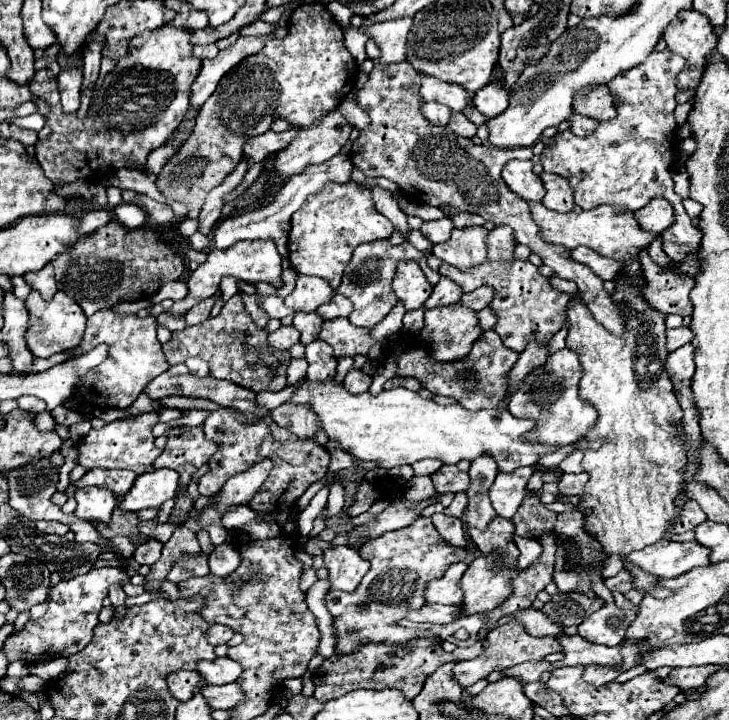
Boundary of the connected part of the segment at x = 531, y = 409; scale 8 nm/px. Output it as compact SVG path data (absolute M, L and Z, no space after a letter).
M561 349L547 359L547 363L529 373L517 393L509 399L509 413L517 419L537 421L537 429L543 431L545 439L537 439L543 445L571 445L587 433L597 421L597 411L579 397L581 363L575 351Z

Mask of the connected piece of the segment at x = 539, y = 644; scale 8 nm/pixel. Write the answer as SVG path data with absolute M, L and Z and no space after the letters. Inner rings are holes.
M517 621L497 625L495 629L491 629L487 633L487 641L489 641L489 647L485 649L483 655L479 655L471 661L459 661L455 665L453 675L461 683L461 687L469 687L469 685L477 683L479 679L485 679L491 671L501 671L505 667L511 667L511 665L517 665L517 663L523 663L523 661L531 661L531 659L543 659L549 653L561 651L561 643L557 639L553 639L553 637L541 637L541 639L533 637L525 631L523 625L517 625Z

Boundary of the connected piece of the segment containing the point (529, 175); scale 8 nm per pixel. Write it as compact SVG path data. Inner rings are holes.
M509 161L503 167L503 179L511 191L525 201L541 201L545 195L543 181L533 171L533 161Z

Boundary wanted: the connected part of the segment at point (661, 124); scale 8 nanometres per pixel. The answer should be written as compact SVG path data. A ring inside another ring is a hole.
M671 51L649 55L645 63L619 73L609 81L615 99L617 117L601 121L593 135L577 137L571 131L555 135L553 145L545 145L541 153L543 169L569 179L575 191L575 203L581 209L595 209L599 205L615 205L637 211L655 197L665 197L675 207L675 223L665 231L663 251L681 265L685 257L699 249L703 233L691 225L691 217L681 205L681 197L673 191L673 133L677 129L673 111L677 107L675 77L685 67L685 59Z

